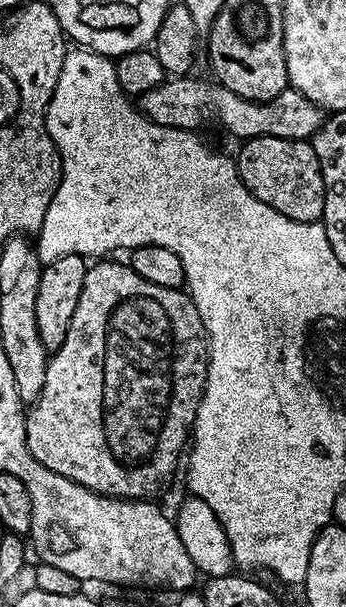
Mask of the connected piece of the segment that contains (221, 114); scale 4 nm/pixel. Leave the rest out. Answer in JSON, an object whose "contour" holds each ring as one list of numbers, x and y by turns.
{"contour":[[196,75,166,79,158,87,152,87,150,91,139,94,138,108,145,117,149,117,154,123,158,123,167,129,200,131,203,125,221,125,226,132,233,133,234,136,240,137,239,139,250,137,281,137,282,139,306,141,311,139,320,129,322,110,314,103,310,103,310,99,306,99,296,89,291,87,286,88,278,96,269,101,247,101,246,99,242,99,242,95,234,95,234,91,230,91,225,85,213,83,211,80,208,81,199,81]]}

